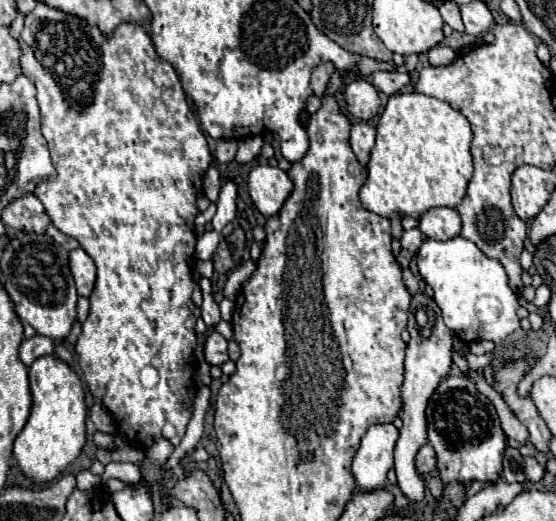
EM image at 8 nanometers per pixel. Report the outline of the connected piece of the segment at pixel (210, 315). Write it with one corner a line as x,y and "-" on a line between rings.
201,279
201,291
203,291
203,303
201,303
201,317
207,323
207,327
215,327
221,321
219,315
219,303
213,299
213,291
211,291
211,283
209,279

